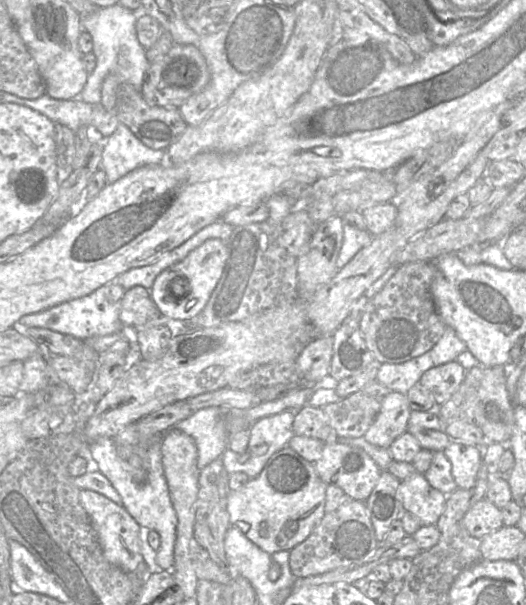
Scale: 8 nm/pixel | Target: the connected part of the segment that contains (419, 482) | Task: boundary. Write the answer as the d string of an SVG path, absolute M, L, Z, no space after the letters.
M418 472L401 481L399 500L402 503L404 511L416 515L423 526L429 526L436 525L440 516L445 511L447 495L432 487L425 475Z

